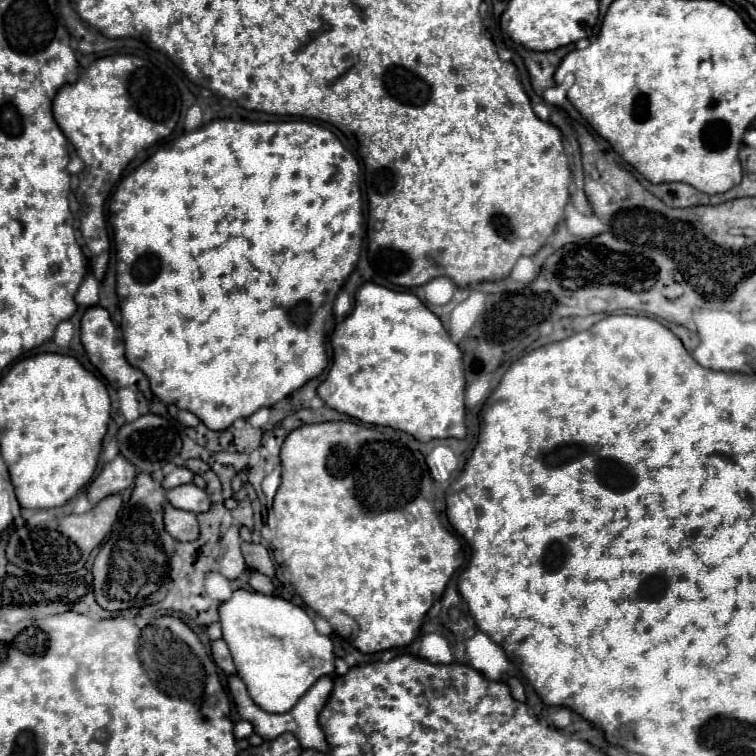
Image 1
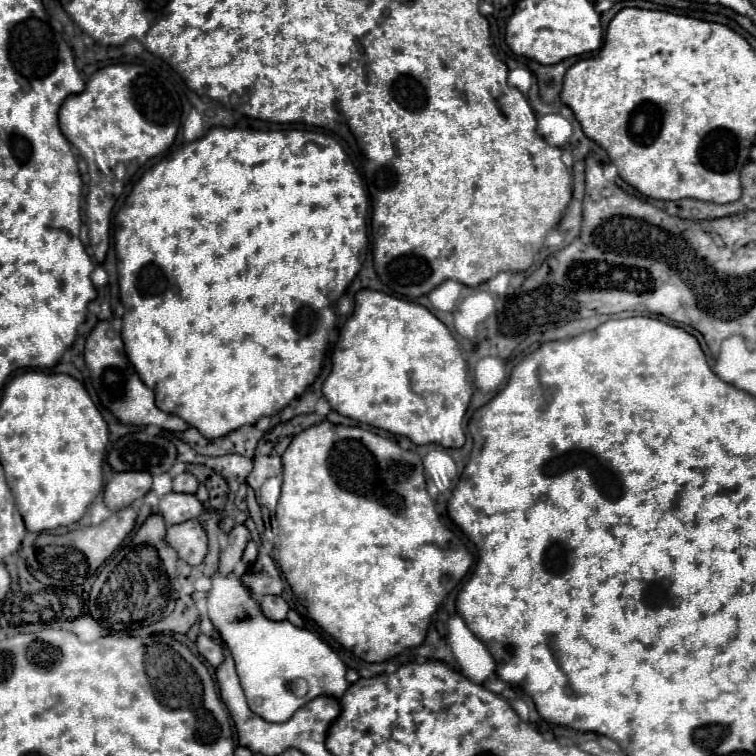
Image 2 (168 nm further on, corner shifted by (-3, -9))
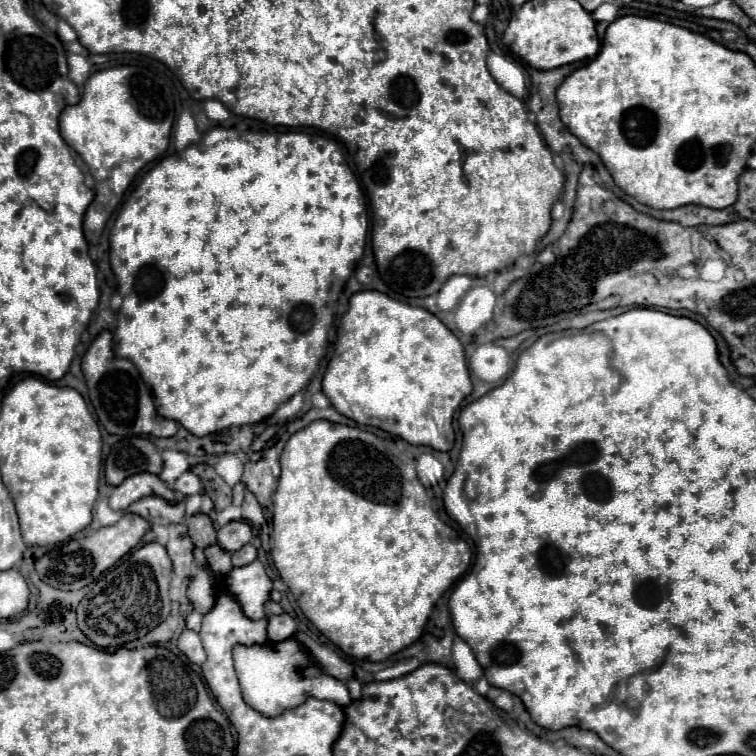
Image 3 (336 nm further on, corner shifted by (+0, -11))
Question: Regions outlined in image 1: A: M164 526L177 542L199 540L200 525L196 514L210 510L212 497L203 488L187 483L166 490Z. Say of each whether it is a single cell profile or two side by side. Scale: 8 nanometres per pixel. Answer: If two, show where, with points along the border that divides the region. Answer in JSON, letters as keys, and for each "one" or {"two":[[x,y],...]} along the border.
{"A":{"two":[[167,502],[181,508],[195,514]]}}

